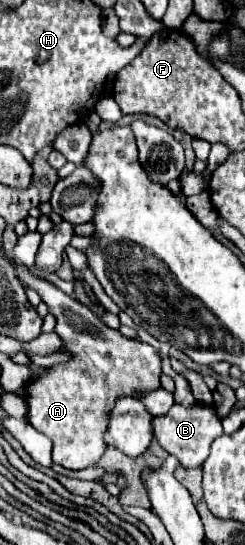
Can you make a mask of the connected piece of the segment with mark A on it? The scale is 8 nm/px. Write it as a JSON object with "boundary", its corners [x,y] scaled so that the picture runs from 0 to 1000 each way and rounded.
{"boundary":[[[65,483],[65,505],[82,512],[82,519],[98,527],[139,530],[171,556],[196,560],[196,574],[229,582],[229,600],[220,611],[253,622],[253,637],[245,644],[286,651],[278,666],[245,666],[245,670],[212,670],[196,677],[196,684],[155,688],[155,692],[122,692],[106,703],[106,772],[163,791],[171,798],[188,798],[212,809],[212,850],[237,850],[269,861],[318,864],[318,861],[351,861],[367,853],[392,853],[433,824],[433,809],[424,809],[424,794],[441,787],[441,761],[465,750],[473,732],[490,728],[547,728],[563,732],[588,721],[637,717],[645,714],[645,692],[653,692],[653,655],[645,644],[580,626],[555,622],[514,622],[490,615],[490,607],[449,604],[392,574],[376,574],[351,560],[335,560],[327,552],[310,552],[302,545],[269,541],[261,534],[245,534],[229,523],[212,523],[204,516],[147,508],[114,490],[98,490],[90,483]]]}

